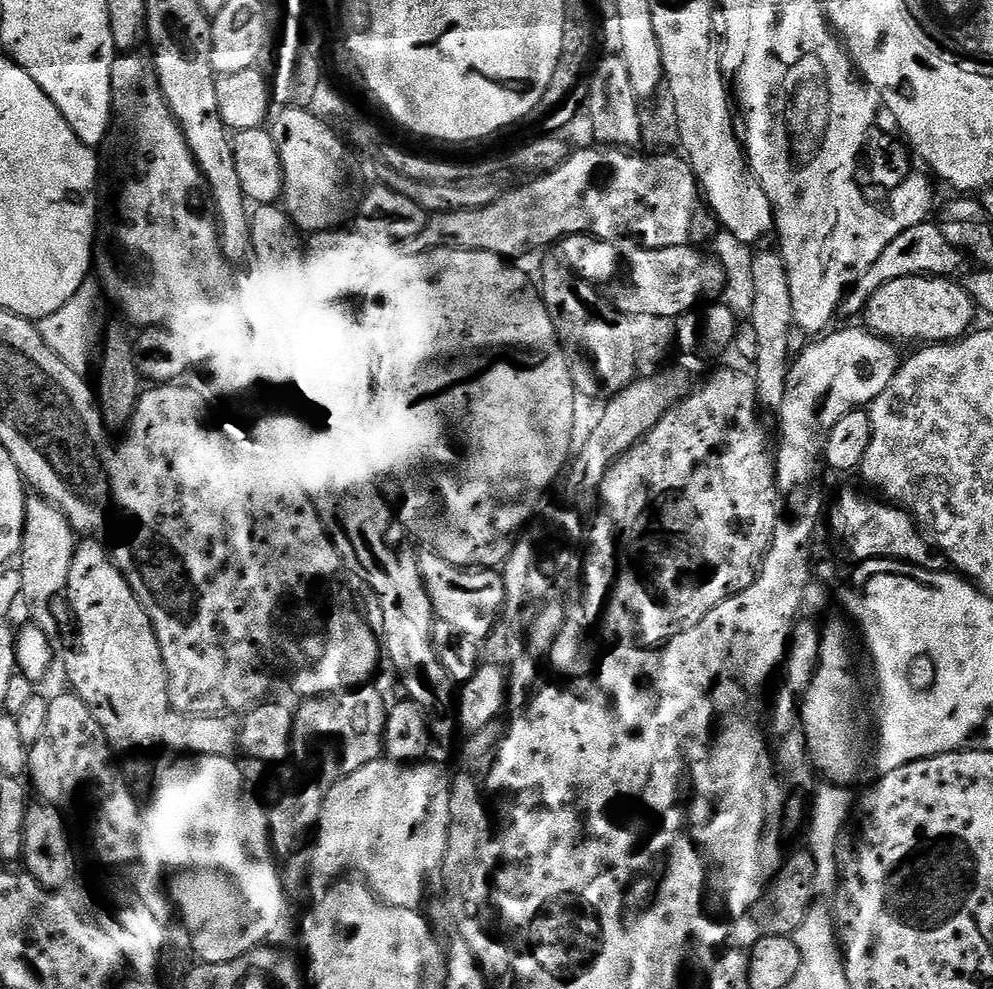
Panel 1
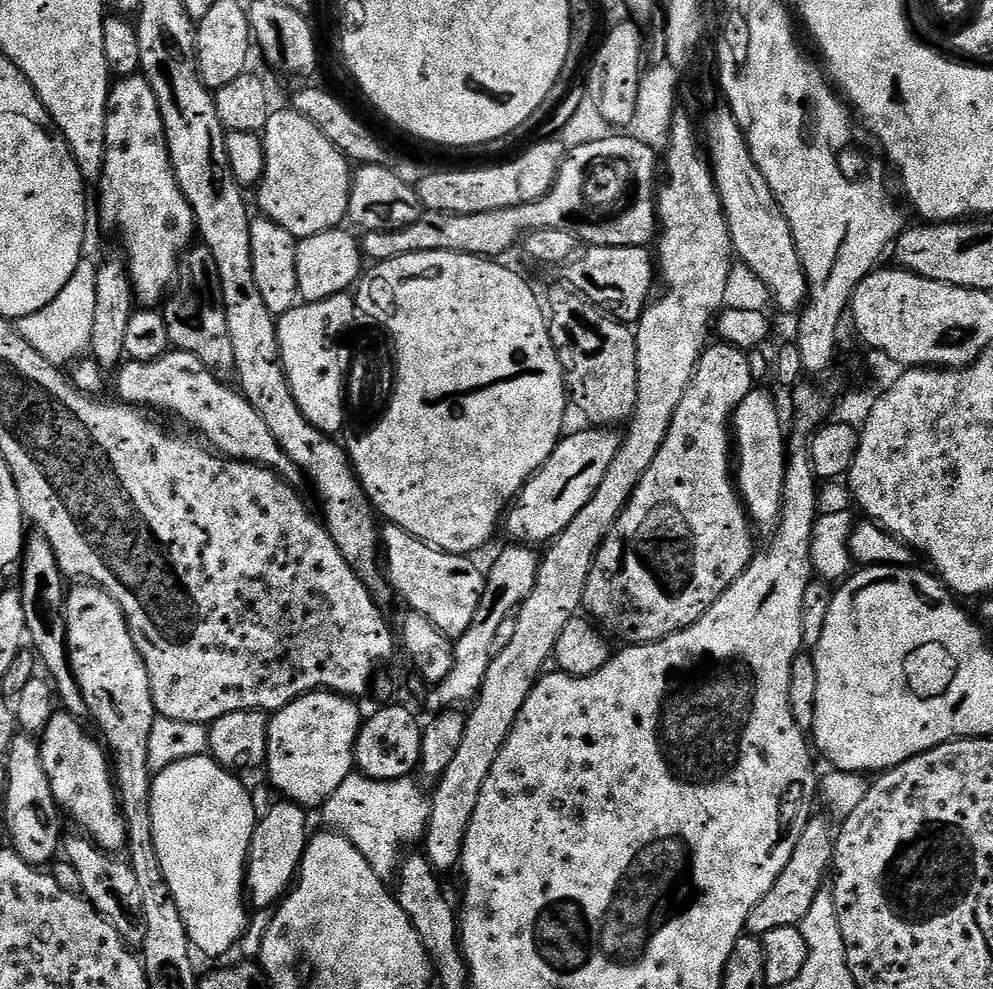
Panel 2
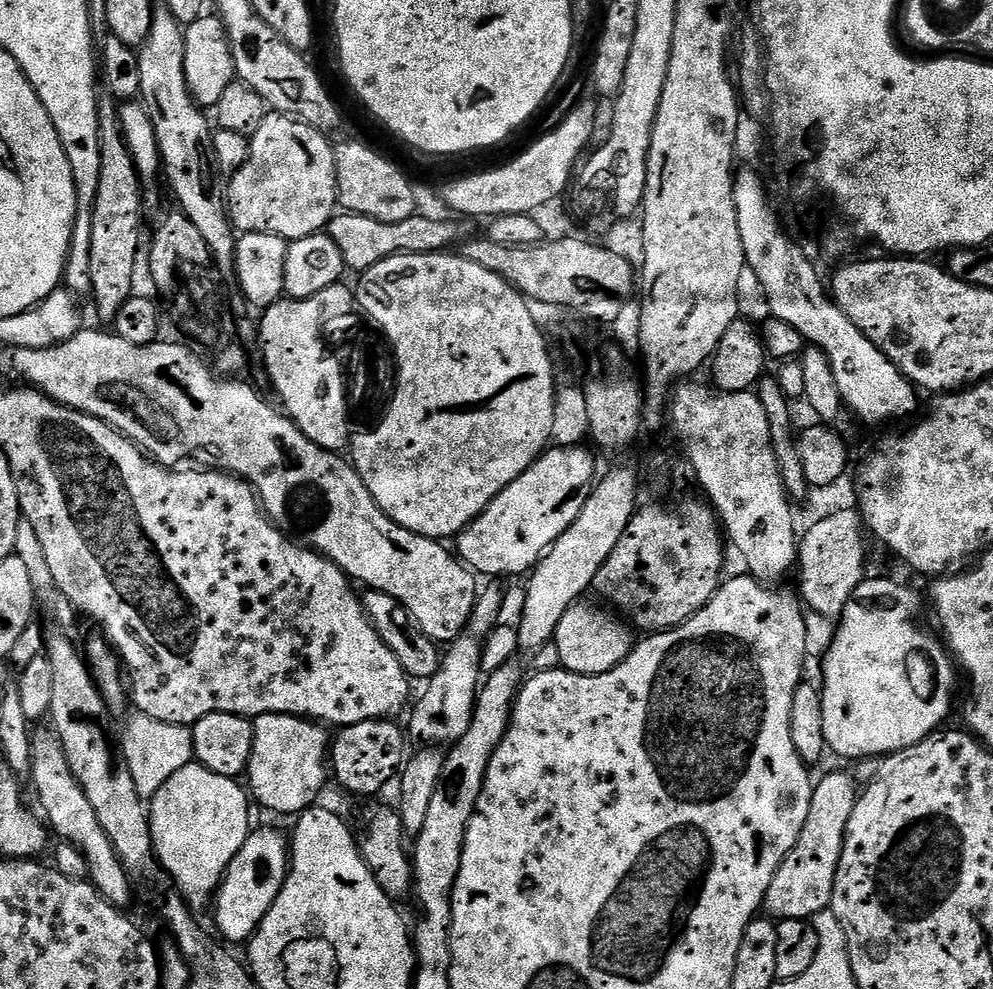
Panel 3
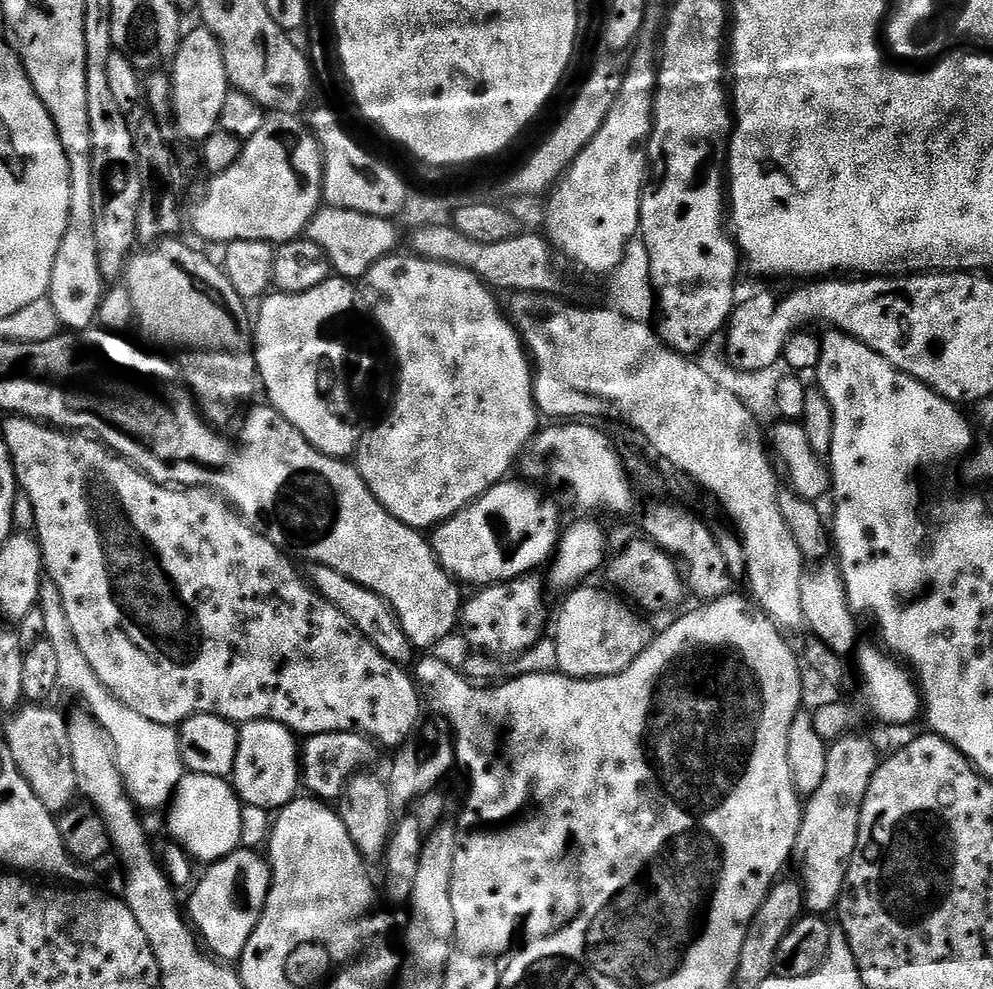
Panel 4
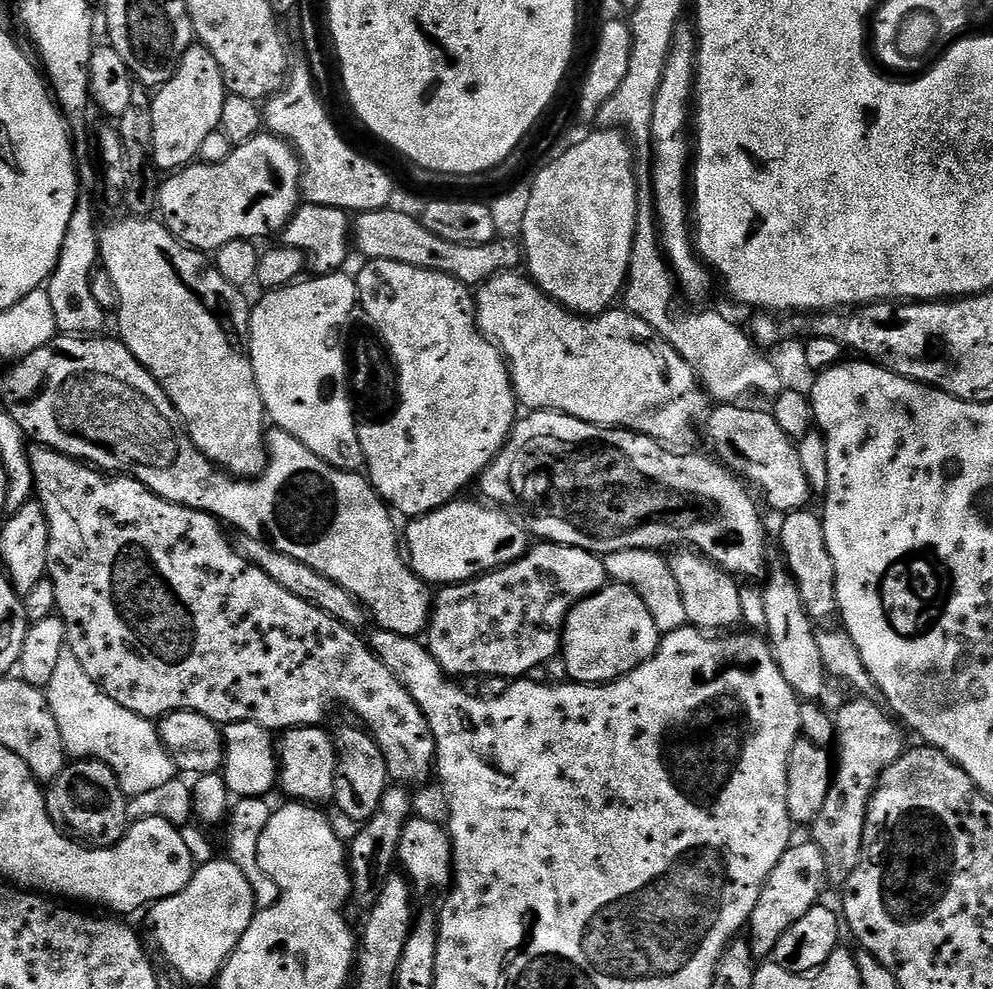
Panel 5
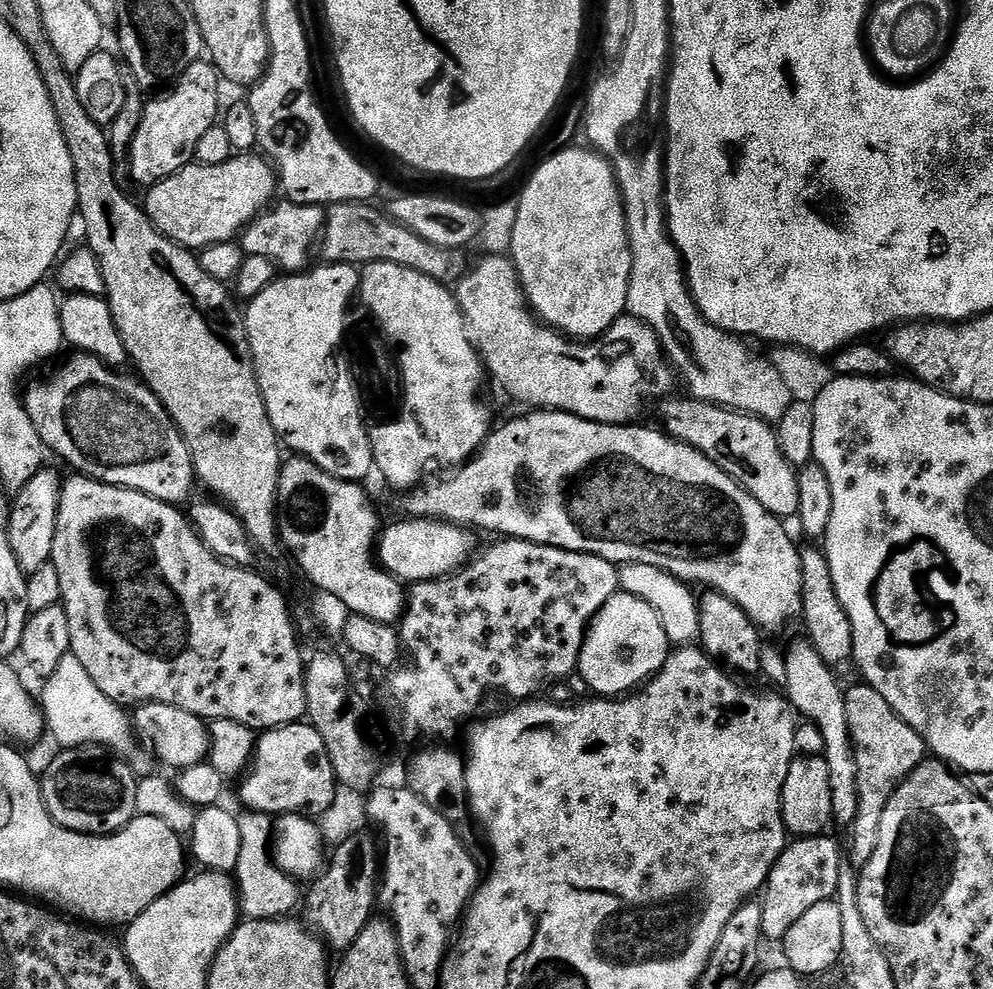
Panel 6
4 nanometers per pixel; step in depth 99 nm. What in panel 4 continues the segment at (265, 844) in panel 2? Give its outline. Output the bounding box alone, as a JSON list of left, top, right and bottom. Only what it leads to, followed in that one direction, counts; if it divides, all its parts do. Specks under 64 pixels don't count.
[186,847,272,962]

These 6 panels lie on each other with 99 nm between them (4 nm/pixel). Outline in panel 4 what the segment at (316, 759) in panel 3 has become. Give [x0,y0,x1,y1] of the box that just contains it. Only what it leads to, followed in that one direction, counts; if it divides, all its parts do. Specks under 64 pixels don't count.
[230,720,302,810]

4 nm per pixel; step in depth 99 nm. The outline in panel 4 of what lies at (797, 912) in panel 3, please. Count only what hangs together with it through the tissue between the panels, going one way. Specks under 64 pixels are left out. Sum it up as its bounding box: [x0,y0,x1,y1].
[794,734,878,914]

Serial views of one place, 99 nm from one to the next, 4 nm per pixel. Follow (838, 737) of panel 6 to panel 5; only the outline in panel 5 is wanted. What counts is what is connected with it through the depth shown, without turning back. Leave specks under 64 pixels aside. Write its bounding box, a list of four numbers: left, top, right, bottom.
[764,572,826,701]

